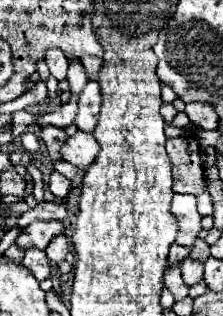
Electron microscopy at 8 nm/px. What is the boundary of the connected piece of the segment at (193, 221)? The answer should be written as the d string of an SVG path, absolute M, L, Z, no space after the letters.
M174 194L170 210L178 220L178 238L176 238L176 242L180 246L190 248L192 242L198 238L198 232L202 230L200 228L202 216L196 210L196 198L184 196L184 194Z

